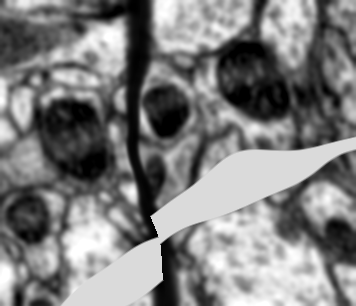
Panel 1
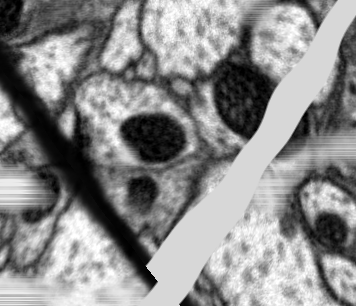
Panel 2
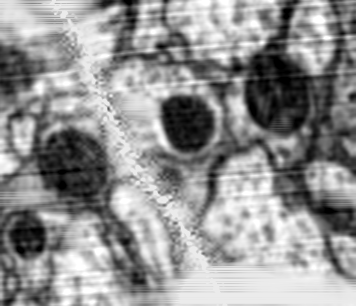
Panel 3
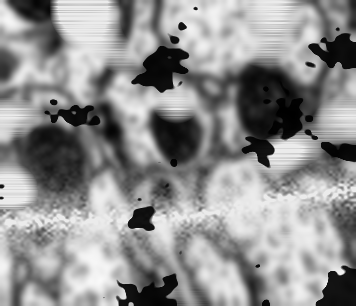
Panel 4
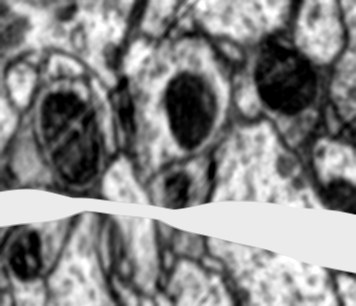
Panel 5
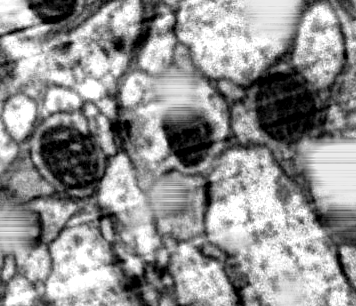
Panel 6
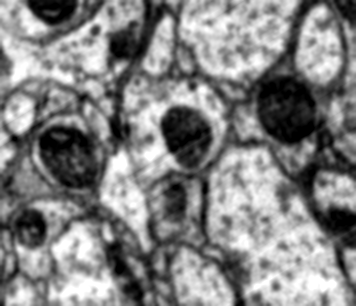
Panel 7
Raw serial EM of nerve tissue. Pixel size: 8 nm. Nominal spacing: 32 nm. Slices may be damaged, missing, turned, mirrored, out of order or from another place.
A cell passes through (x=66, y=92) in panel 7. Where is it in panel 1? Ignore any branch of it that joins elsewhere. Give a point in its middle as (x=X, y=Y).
(x=66, y=75)

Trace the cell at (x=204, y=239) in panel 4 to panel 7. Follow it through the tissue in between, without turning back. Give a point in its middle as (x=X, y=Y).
(x=203, y=293)

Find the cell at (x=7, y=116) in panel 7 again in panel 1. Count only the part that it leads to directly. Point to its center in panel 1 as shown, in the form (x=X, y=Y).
(x=23, y=111)

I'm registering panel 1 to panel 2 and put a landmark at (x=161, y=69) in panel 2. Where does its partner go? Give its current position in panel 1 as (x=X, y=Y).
(x=161, y=49)

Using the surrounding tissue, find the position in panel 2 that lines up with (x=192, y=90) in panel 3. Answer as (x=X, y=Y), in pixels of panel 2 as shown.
(x=155, y=108)

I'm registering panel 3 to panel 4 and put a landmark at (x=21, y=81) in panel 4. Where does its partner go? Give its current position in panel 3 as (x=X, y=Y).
(x=40, y=88)

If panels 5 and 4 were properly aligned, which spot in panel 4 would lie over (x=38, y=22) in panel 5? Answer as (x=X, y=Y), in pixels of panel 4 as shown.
(x=22, y=59)

